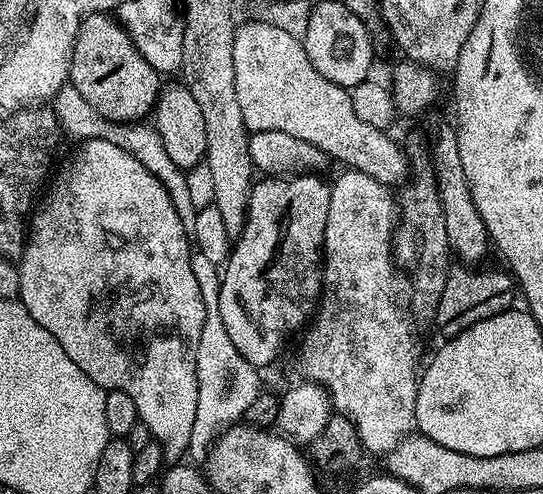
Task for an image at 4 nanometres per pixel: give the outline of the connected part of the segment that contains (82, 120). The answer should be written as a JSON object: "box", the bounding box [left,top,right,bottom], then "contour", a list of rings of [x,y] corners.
{"box":[52,85,198,237],"contour":[[[65,85],[56,92],[56,96],[52,100],[52,110],[57,121],[60,122],[61,130],[67,136],[69,134],[74,137],[74,140],[106,140],[109,143],[114,143],[116,147],[122,147],[123,150],[134,154],[138,161],[166,187],[171,202],[174,204],[174,209],[178,212],[182,229],[186,231],[189,237],[194,235],[198,211],[193,206],[191,196],[189,196],[186,174],[176,163],[171,162],[170,155],[167,154],[161,137],[158,136],[153,126],[142,125],[146,123],[107,121],[98,115],[90,103],[78,93],[78,89],[71,85]]]}

